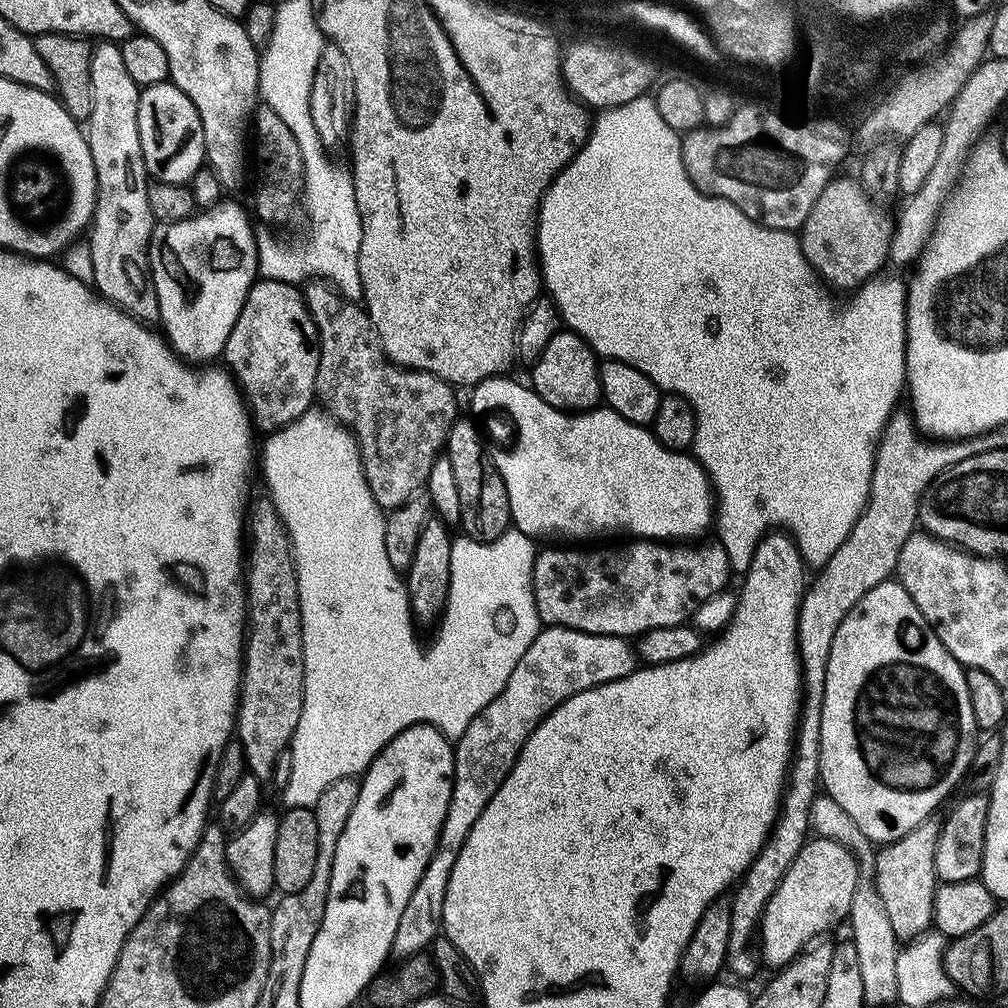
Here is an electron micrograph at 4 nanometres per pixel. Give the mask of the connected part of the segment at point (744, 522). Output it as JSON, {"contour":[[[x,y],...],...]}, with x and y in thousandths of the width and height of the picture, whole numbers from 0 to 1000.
{"contour":[[[636,97],[634,99],[626,99],[612,107],[598,108],[592,115],[595,116],[592,119],[590,116],[586,120],[582,141],[573,149],[571,156],[548,178],[548,184],[540,189],[540,195],[536,198],[536,209],[532,220],[532,249],[534,251],[534,265],[536,267],[539,289],[543,291],[548,301],[555,308],[559,324],[564,329],[572,329],[587,345],[592,354],[602,355],[604,358],[614,357],[617,360],[624,361],[635,367],[637,371],[643,372],[660,390],[680,393],[687,400],[687,406],[690,409],[692,428],[688,431],[686,447],[690,455],[694,457],[696,463],[698,463],[698,468],[702,471],[706,481],[708,489],[708,524],[714,527],[712,538],[720,546],[727,568],[737,569],[742,566],[746,560],[746,552],[750,548],[751,540],[767,526],[777,526],[785,531],[790,538],[791,544],[794,546],[794,551],[798,553],[799,561],[806,562],[806,560],[810,560],[809,562],[816,562],[827,550],[827,546],[831,546],[831,542],[835,542],[837,535],[845,529],[846,522],[851,518],[853,511],[856,510],[857,504],[861,500],[865,467],[869,457],[869,442],[877,431],[878,421],[885,414],[887,406],[892,402],[889,400],[892,399],[893,393],[895,397],[895,390],[899,385],[897,341],[901,337],[901,288],[898,279],[896,277],[894,279],[888,278],[885,274],[879,275],[878,278],[866,276],[854,282],[848,292],[842,293],[845,295],[838,302],[829,302],[828,296],[824,294],[826,291],[822,289],[817,279],[802,263],[802,258],[794,247],[794,239],[785,229],[778,229],[775,226],[759,226],[751,218],[746,218],[740,212],[736,212],[736,208],[732,208],[732,204],[728,204],[719,198],[713,198],[710,194],[702,194],[699,190],[693,190],[690,188],[688,181],[679,168],[679,158],[675,152],[676,136],[668,127],[661,125],[657,113],[653,113],[650,98]]]}

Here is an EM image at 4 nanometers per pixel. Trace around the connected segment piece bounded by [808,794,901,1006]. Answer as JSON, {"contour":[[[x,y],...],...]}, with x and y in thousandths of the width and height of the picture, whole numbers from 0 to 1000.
{"contour":[[[819,788],[811,789],[806,797],[806,802],[802,805],[802,816],[805,824],[813,832],[826,833],[835,839],[839,839],[842,845],[849,851],[853,858],[853,876],[847,883],[847,895],[841,904],[841,913],[845,917],[845,936],[851,942],[851,959],[855,965],[855,982],[857,983],[858,997],[881,996],[884,992],[890,991],[889,979],[891,978],[891,962],[889,954],[893,945],[894,938],[891,936],[887,927],[887,922],[883,919],[879,903],[876,901],[875,891],[869,885],[868,879],[868,855],[870,842],[865,833],[847,819],[847,812],[831,800]]]}

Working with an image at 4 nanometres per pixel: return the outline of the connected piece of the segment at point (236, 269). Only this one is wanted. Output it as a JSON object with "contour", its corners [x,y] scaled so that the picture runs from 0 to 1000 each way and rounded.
{"contour":[[[222,198],[219,202],[214,202],[211,206],[195,209],[187,214],[184,218],[172,218],[156,225],[151,232],[151,238],[147,241],[147,268],[151,275],[151,283],[157,292],[157,304],[159,305],[159,321],[161,322],[162,332],[165,334],[171,346],[175,348],[176,353],[184,359],[189,359],[191,362],[198,363],[203,359],[210,357],[221,350],[224,343],[224,335],[228,335],[228,327],[232,327],[232,319],[236,319],[236,312],[244,300],[244,292],[250,286],[256,277],[255,266],[260,261],[258,250],[254,247],[254,230],[250,227],[251,215],[238,202],[233,202],[230,198]]]}

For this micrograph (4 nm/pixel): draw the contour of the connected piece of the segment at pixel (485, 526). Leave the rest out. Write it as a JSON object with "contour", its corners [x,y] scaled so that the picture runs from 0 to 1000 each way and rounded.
{"contour":[[[459,415],[449,417],[442,434],[442,451],[449,459],[457,499],[455,523],[460,524],[459,531],[465,536],[493,536],[498,529],[505,527],[508,520],[506,494],[502,490],[502,478],[498,478],[498,470],[492,464],[478,429],[477,433],[470,418]]]}

